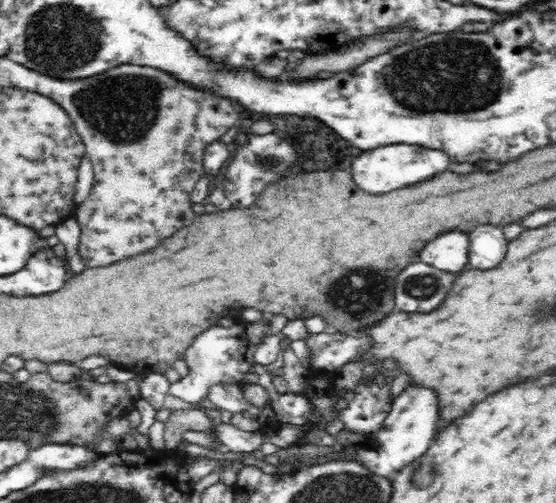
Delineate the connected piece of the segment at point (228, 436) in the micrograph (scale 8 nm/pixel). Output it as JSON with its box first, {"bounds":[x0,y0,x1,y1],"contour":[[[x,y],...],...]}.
{"bounds":[212,421,267,452],"contour":[[[218,421],[212,435],[218,442],[228,446],[232,452],[254,452],[254,450],[260,450],[260,446],[267,442],[262,428],[253,432],[245,432],[232,423]]]}

